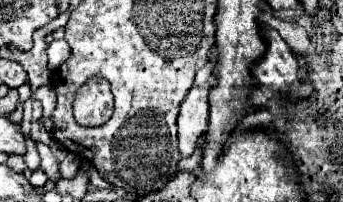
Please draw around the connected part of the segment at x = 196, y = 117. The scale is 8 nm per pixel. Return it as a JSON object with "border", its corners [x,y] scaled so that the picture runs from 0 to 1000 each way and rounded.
{"border":[[[566,416],[542,475],[542,495],[525,525],[519,574],[519,723],[531,782],[548,782],[577,683],[606,624],[606,426],[601,416]]]}

